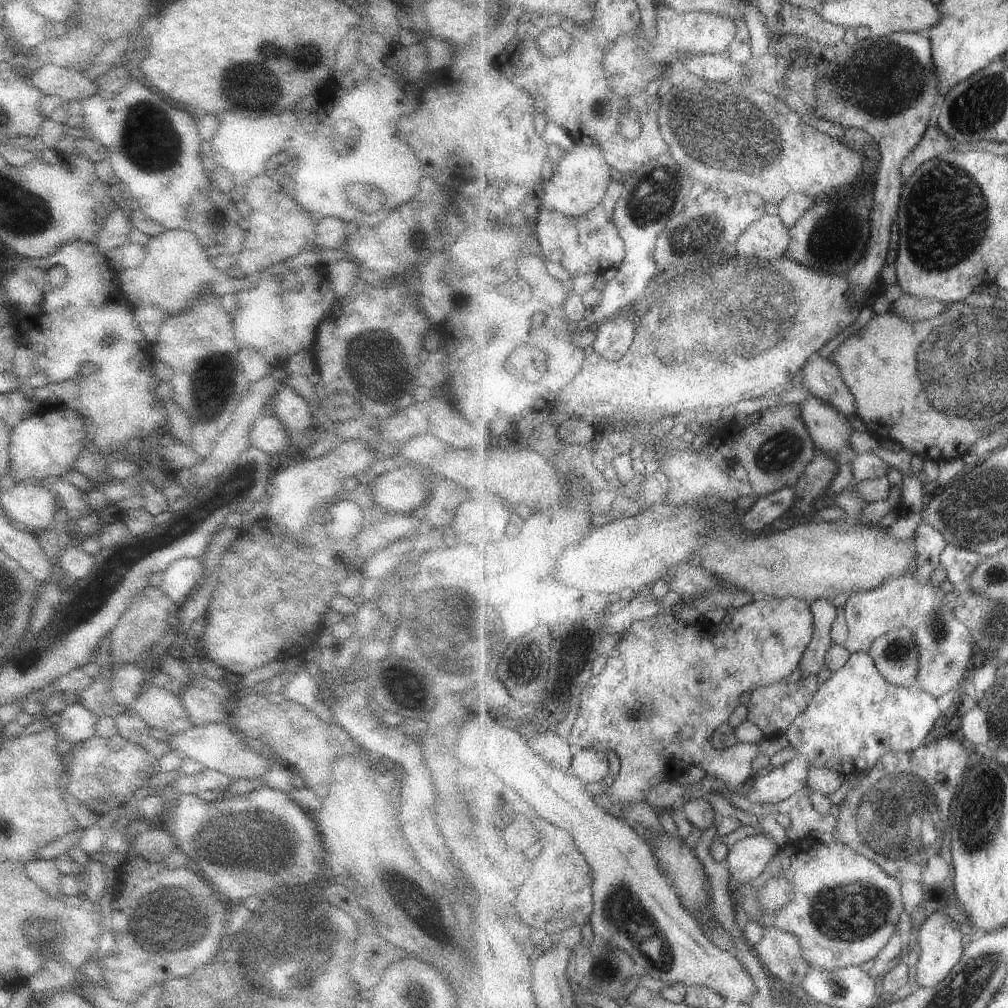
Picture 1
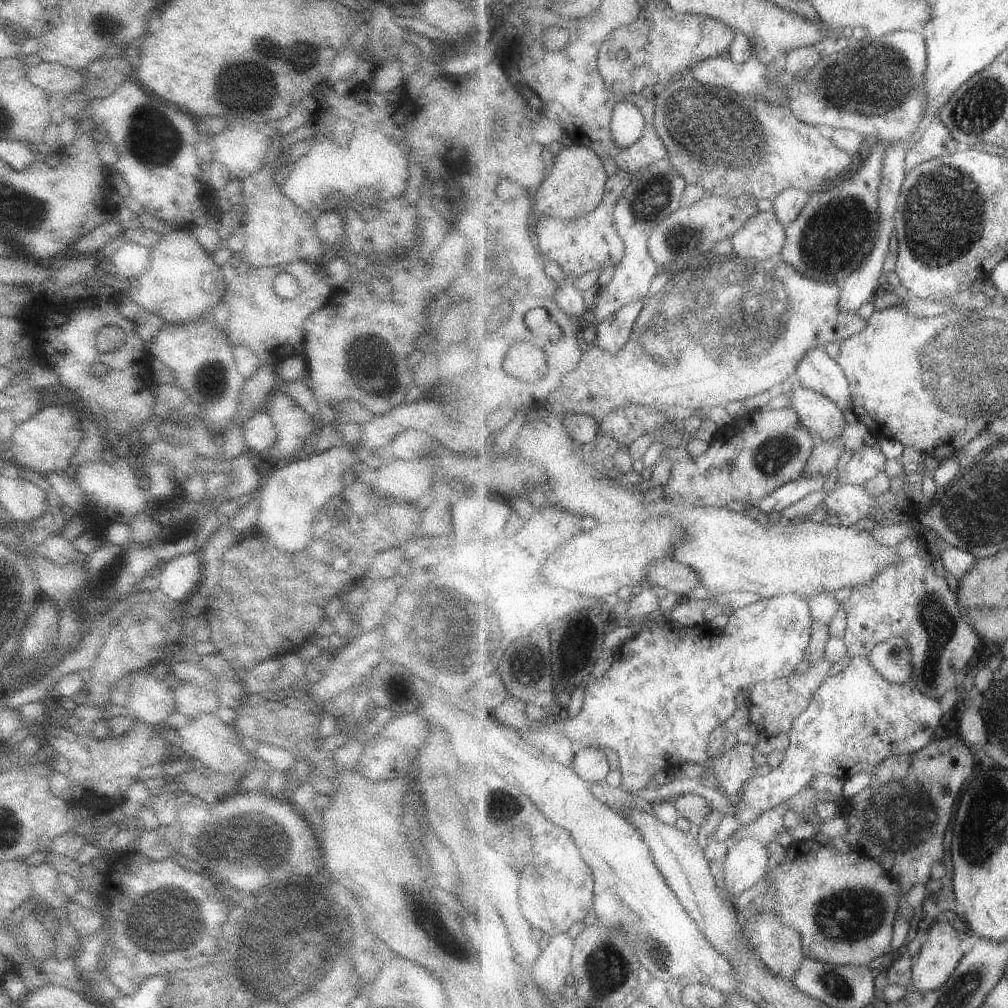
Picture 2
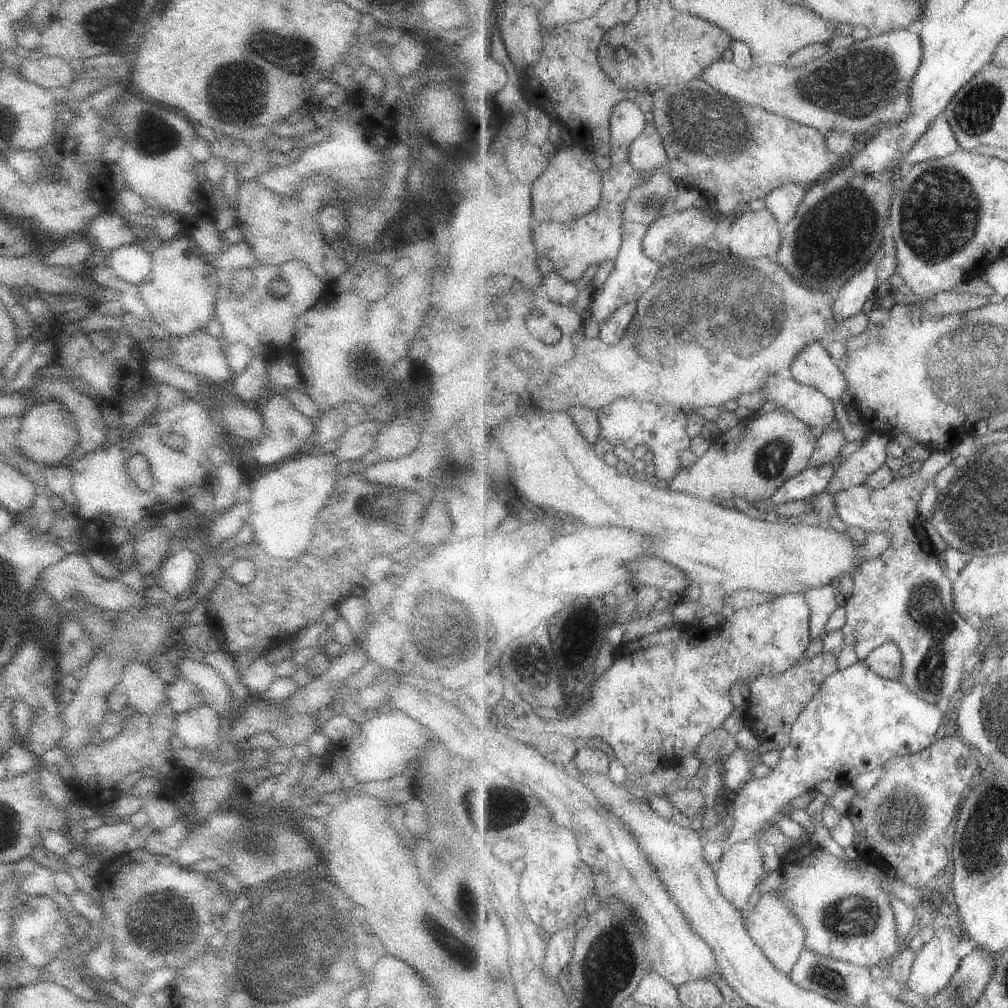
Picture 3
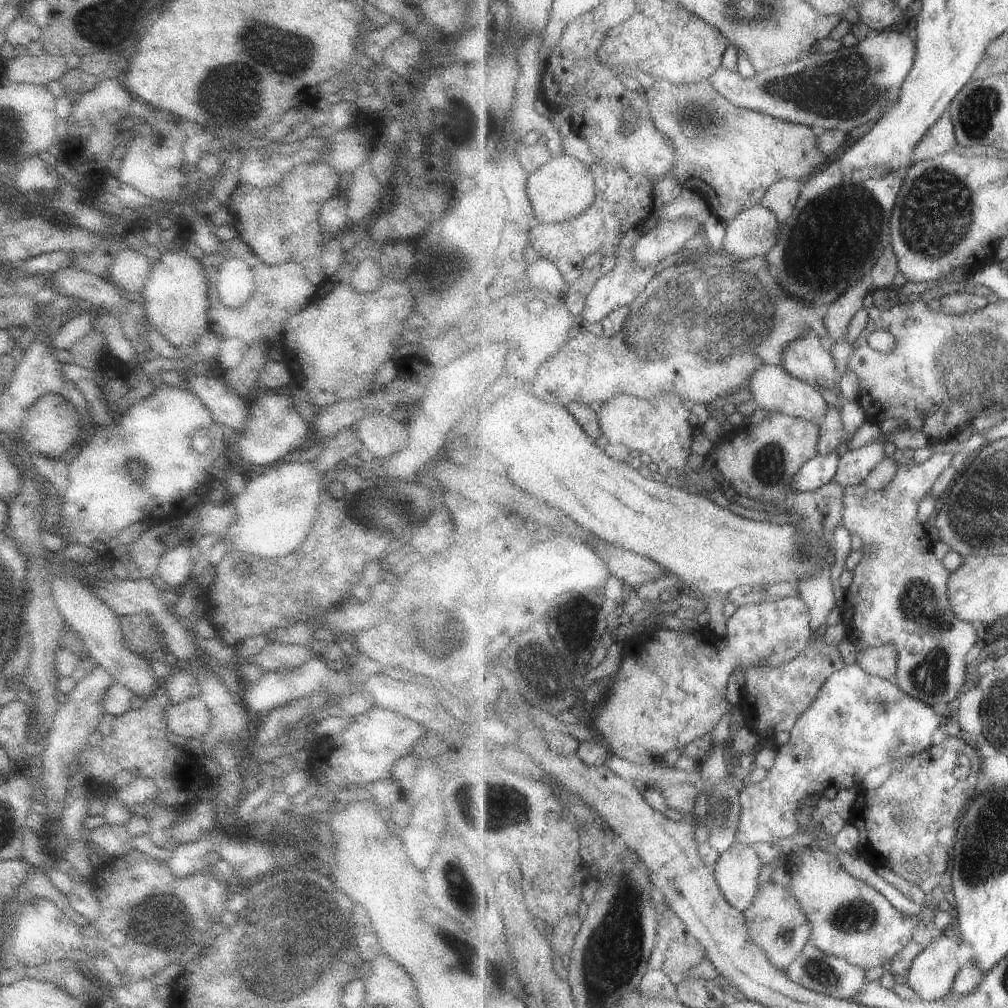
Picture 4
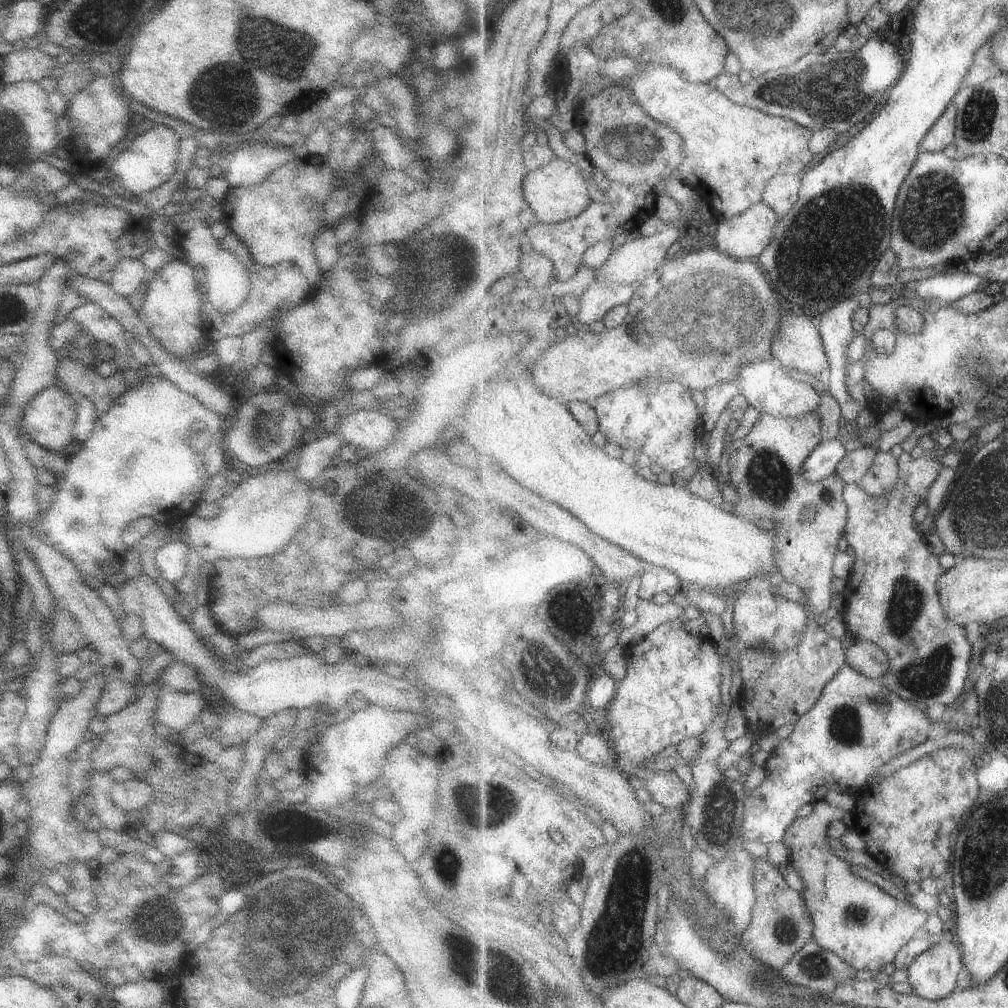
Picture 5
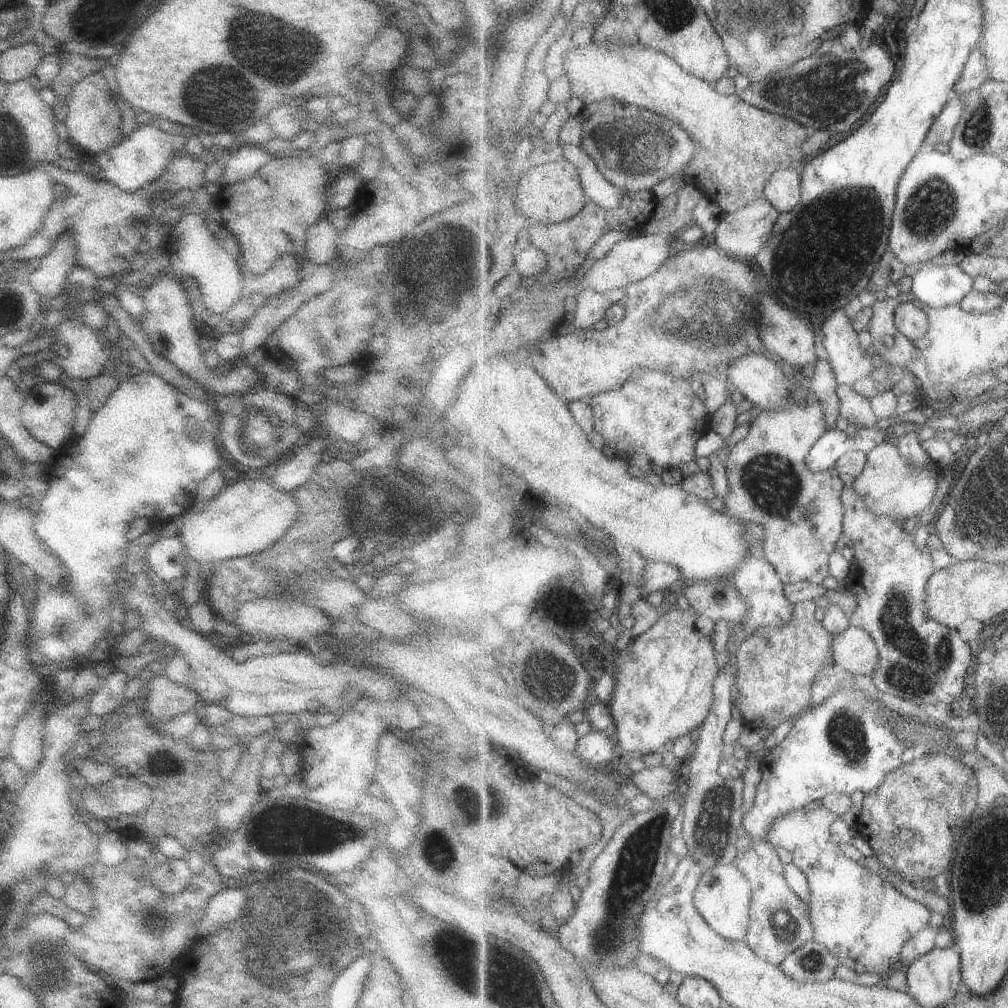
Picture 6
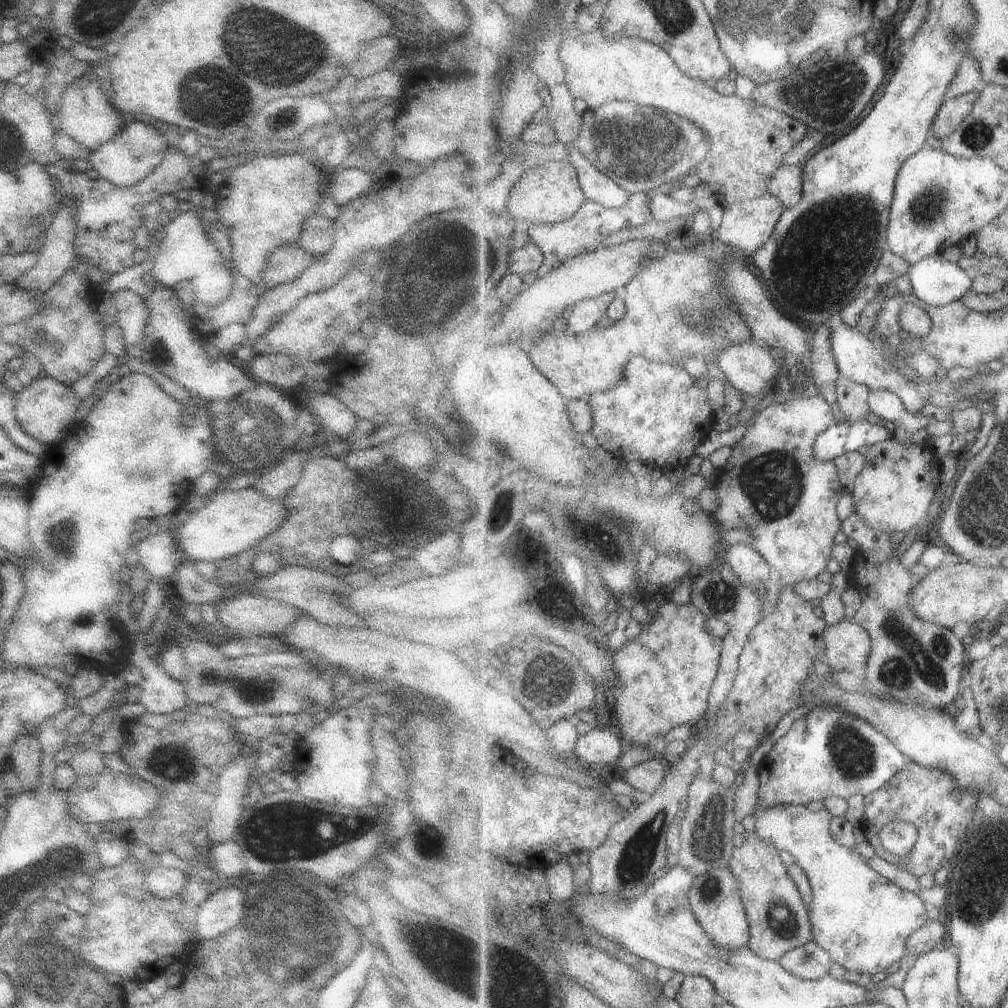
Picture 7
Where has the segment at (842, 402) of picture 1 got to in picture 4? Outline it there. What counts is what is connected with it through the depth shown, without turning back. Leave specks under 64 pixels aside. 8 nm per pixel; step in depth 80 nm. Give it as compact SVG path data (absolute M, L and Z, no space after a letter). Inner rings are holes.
M812 333L803 335L786 348L781 366L821 390L834 391L842 377L831 352L823 348L821 337Z

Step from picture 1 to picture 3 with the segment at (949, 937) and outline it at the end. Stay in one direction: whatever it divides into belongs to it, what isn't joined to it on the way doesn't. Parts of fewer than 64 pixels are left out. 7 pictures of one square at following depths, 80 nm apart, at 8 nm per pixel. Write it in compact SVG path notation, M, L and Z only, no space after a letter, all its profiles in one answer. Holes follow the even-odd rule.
M943 927L935 930L933 938L925 943L917 953L907 987L924 998L935 996L950 983L954 974L958 972L959 964L962 964L955 952L955 946L961 942L961 936L957 938L952 927Z

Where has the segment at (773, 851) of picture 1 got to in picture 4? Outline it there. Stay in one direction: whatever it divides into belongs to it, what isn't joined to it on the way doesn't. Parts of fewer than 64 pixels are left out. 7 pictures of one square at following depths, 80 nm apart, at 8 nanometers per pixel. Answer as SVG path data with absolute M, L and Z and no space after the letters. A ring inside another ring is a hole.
M736 840L713 866L723 896L743 914L757 897L763 865L753 846Z

